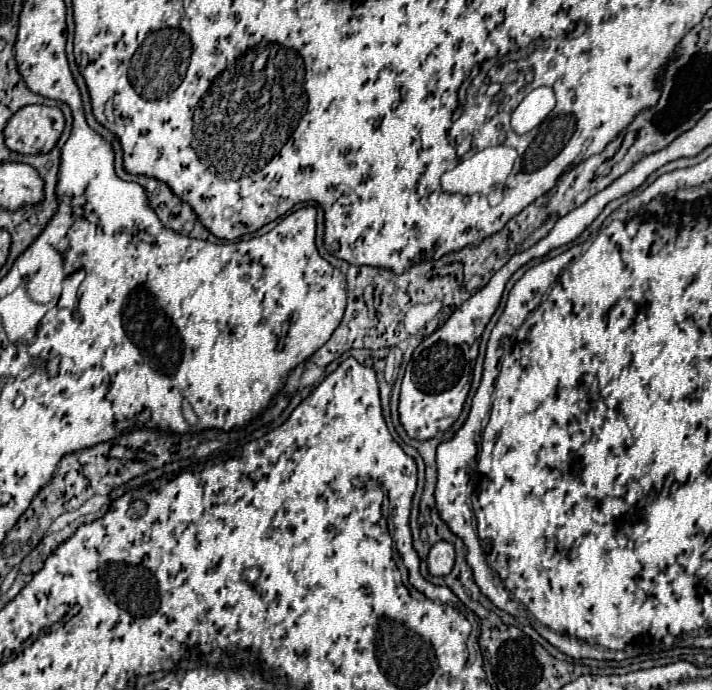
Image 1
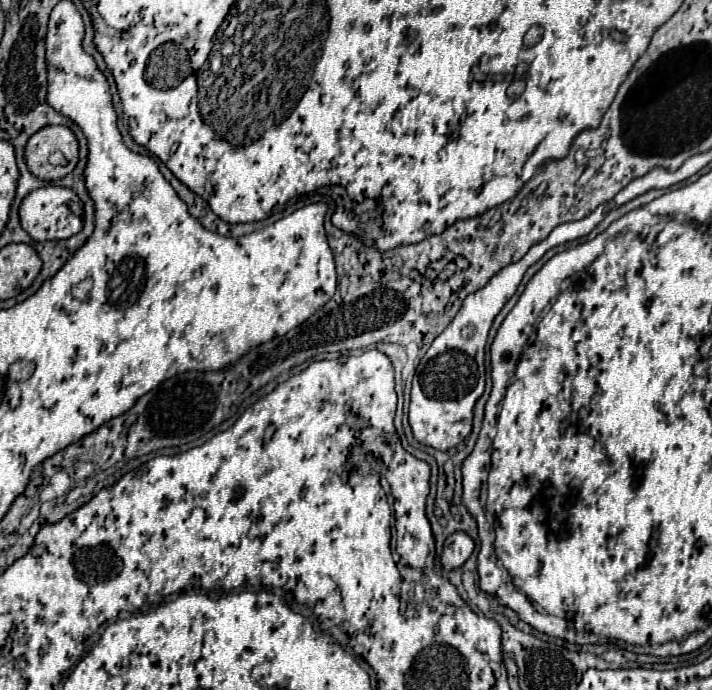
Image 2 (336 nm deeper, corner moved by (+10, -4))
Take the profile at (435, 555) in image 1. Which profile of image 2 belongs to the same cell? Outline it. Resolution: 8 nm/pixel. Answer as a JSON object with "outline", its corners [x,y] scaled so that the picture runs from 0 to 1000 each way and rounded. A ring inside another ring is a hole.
{"outline":[[[633,774],[628,777],[625,788],[622,788],[622,803],[619,803],[619,817],[622,817],[622,826],[636,826],[636,823],[645,823],[653,817],[653,812],[662,806],[667,788],[664,783],[656,777],[656,774]]]}

